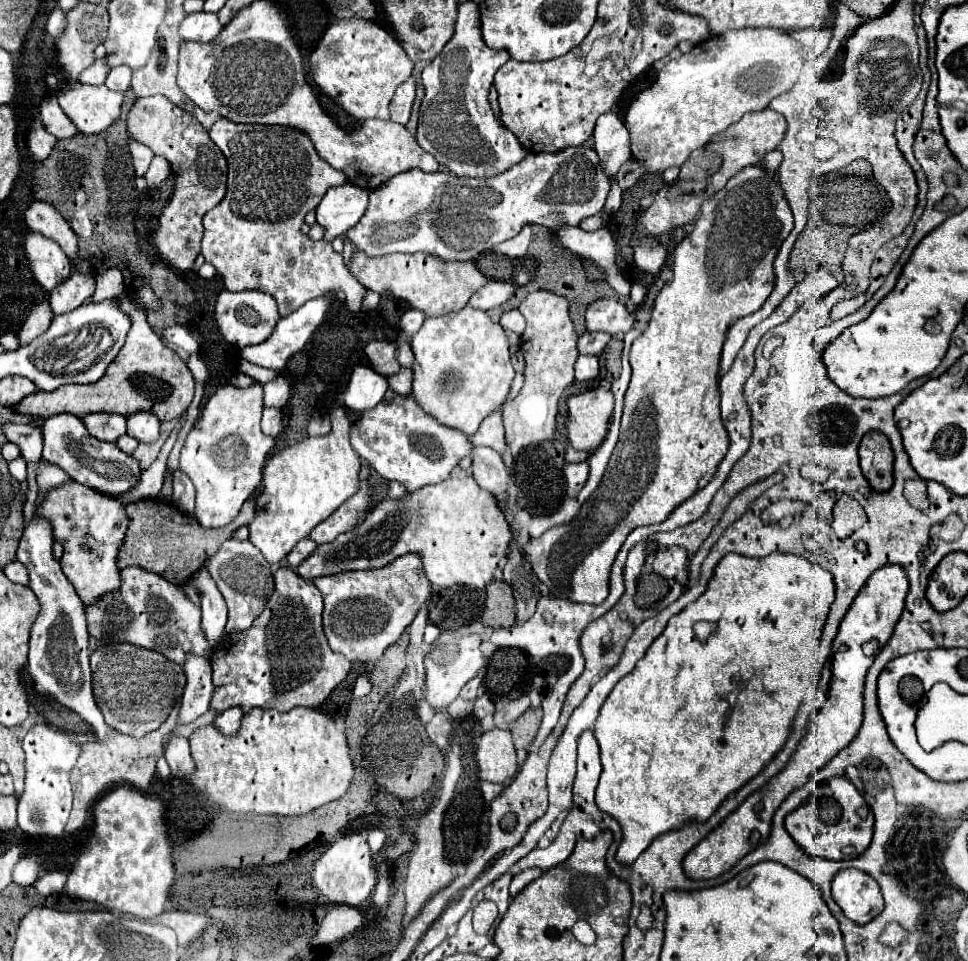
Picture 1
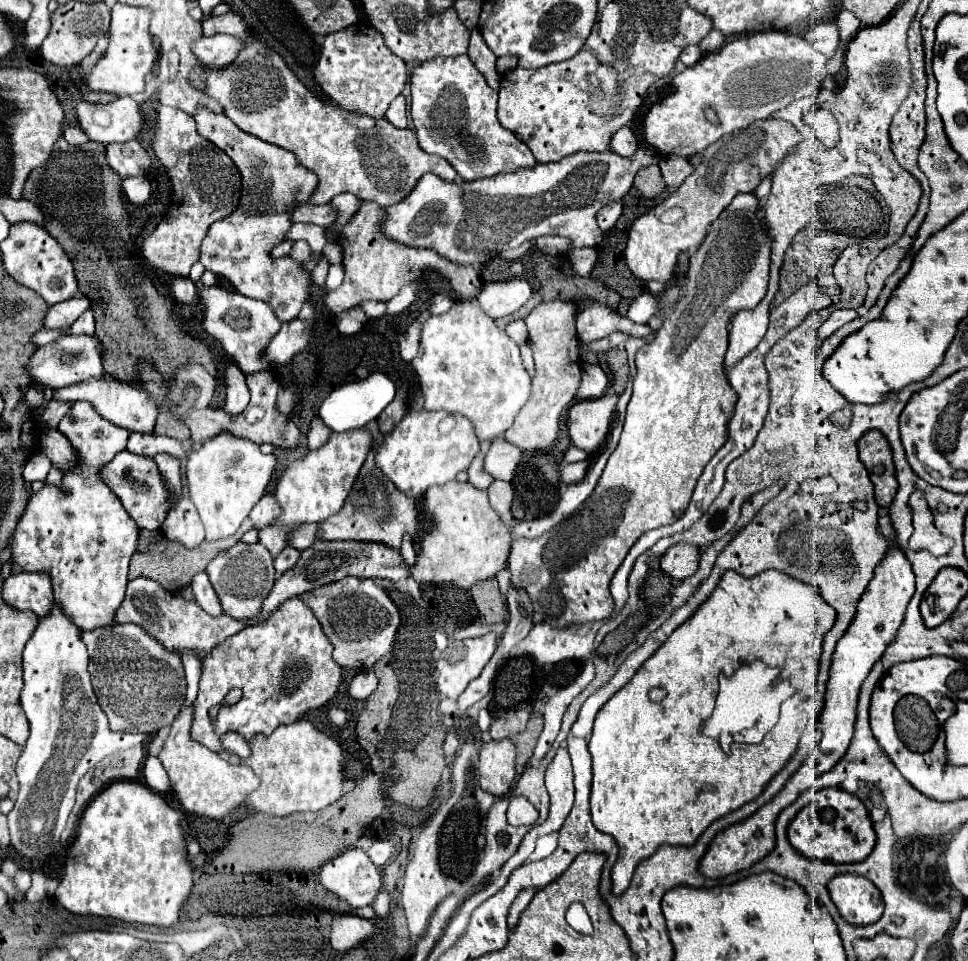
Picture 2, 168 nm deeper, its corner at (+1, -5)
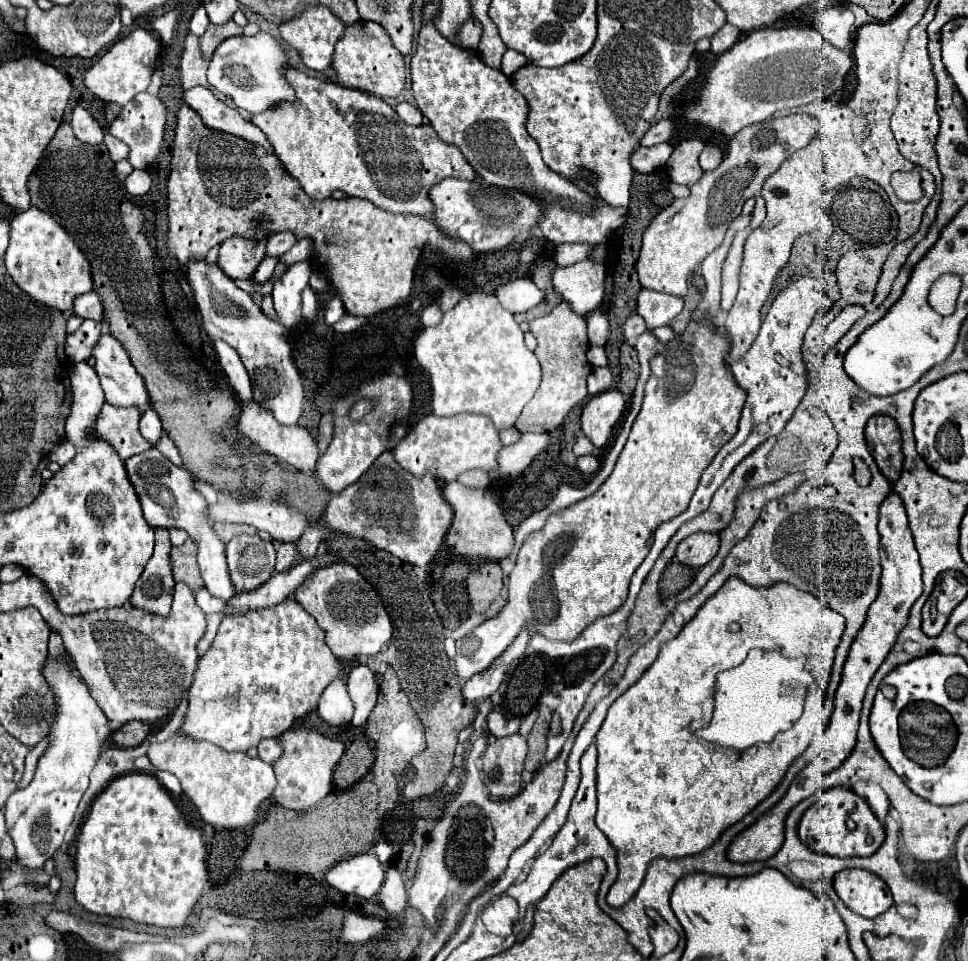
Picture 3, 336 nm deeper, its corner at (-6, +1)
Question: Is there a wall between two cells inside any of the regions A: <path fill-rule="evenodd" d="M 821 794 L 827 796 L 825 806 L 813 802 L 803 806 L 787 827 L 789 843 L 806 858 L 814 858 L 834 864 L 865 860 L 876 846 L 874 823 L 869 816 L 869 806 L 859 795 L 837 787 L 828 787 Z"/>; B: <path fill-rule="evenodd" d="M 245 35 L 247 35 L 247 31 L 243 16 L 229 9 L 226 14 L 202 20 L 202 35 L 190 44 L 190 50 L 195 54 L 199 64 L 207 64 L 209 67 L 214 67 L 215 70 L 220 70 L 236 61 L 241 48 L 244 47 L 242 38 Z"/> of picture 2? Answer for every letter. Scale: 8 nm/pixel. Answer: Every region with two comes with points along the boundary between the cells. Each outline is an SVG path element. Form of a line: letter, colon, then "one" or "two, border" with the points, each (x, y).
A: one
B: two, border (202, 35), (222, 32), (241, 38)

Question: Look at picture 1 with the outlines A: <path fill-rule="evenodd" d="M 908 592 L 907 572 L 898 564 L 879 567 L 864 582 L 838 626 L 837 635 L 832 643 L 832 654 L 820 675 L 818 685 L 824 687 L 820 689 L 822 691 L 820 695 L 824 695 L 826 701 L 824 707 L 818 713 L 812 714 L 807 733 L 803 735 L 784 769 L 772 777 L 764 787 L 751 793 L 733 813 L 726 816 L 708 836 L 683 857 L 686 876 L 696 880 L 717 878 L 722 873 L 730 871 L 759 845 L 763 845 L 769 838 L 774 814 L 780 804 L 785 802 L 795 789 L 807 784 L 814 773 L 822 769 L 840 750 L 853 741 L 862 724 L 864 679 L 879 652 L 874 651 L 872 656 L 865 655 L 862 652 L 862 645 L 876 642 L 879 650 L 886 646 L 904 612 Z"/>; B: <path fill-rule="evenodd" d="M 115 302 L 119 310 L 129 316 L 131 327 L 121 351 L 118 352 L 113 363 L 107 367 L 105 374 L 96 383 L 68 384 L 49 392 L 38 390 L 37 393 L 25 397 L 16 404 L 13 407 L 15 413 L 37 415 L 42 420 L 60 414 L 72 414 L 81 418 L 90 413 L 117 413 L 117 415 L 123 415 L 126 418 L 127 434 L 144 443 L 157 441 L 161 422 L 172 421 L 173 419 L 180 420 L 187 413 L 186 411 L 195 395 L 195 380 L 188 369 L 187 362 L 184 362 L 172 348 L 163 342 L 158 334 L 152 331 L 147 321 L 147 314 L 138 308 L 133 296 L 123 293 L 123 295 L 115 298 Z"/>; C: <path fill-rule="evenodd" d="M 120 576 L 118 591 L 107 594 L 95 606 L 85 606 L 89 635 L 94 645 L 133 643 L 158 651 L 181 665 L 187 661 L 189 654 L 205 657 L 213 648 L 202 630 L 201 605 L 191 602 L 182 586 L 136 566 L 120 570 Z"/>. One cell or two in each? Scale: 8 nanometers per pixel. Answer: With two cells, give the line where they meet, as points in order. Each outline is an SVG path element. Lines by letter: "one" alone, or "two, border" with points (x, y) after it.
A: one
B: two, border (125, 417), (134, 412), (147, 411), (151, 412), (160, 422)
C: one

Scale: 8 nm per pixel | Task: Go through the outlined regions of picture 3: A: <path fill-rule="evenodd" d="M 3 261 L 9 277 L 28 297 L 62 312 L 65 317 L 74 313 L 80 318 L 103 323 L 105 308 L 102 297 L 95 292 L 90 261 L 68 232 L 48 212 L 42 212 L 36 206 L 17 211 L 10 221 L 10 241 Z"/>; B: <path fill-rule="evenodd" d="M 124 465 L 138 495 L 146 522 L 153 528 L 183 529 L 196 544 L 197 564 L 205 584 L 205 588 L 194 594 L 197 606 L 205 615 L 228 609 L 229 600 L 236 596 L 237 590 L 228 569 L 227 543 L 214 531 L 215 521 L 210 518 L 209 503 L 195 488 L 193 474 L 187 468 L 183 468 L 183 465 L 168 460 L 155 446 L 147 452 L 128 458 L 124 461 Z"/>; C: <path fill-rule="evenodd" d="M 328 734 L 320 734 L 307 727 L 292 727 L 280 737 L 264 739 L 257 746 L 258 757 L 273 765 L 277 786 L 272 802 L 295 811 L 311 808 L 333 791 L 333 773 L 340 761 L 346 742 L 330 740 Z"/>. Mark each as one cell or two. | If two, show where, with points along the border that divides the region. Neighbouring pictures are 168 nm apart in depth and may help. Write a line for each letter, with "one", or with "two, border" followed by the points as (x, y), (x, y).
A: two, border (94, 291), (88, 291), (79, 295), (72, 302), (73, 312)
B: two, border (204, 589), (212, 595), (228, 601)
C: two, border (280, 737), (282, 755), (272, 764)

